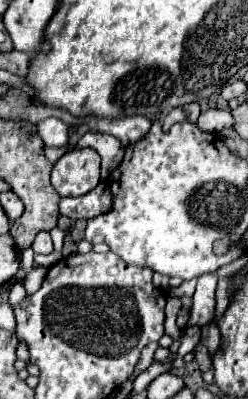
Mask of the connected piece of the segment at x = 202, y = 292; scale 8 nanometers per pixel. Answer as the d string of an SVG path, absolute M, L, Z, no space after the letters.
M204 274L202 278L198 278L198 286L196 286L196 292L194 292L194 304L192 304L192 310L190 310L190 320L185 328L181 330L181 338L183 337L185 330L198 324L198 326L204 326L212 320L214 316L214 306L216 306L216 300L214 300L214 292L216 292L216 274Z

